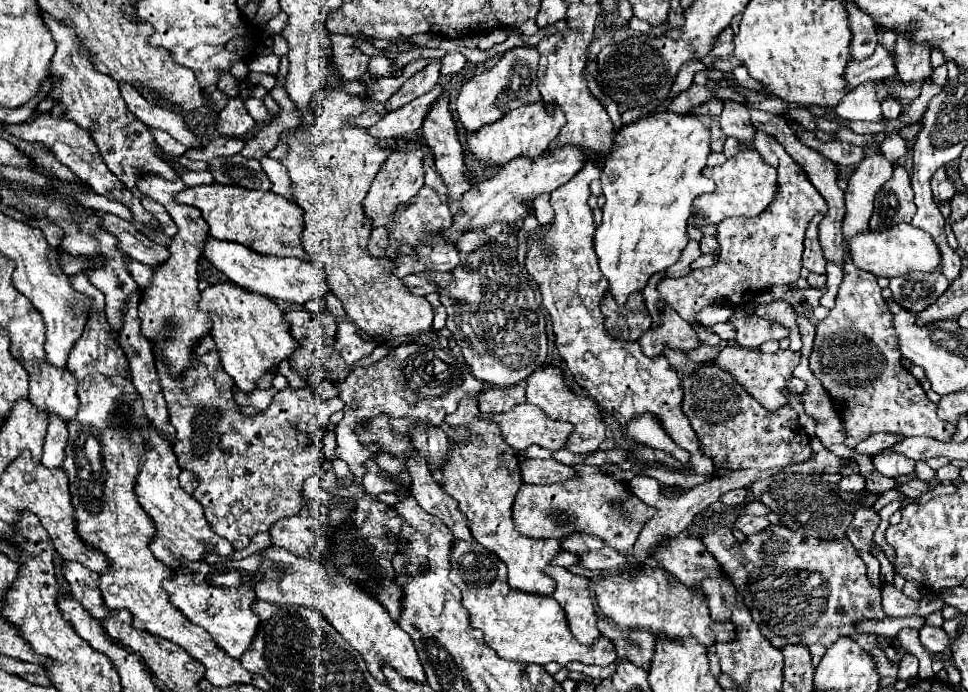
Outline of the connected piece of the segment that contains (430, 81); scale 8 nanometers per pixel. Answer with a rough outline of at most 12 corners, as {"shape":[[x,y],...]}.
{"shape":[[439,61],[425,65],[395,95],[387,113],[425,95],[437,85]]}

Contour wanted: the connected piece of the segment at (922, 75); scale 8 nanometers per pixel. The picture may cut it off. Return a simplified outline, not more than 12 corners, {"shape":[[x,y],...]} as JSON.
{"shape":[[897,37],[897,75],[923,83],[933,67],[929,47]]}

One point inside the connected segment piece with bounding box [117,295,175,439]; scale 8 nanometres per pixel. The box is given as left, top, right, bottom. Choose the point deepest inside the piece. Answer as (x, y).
(138, 351)

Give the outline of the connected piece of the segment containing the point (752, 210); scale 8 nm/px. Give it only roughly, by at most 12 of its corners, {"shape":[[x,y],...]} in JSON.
{"shape":[[755,149],[717,167],[697,197],[697,227],[755,217],[777,195],[777,169]]}

